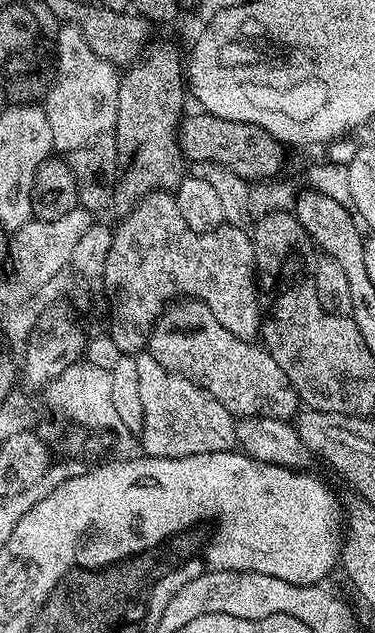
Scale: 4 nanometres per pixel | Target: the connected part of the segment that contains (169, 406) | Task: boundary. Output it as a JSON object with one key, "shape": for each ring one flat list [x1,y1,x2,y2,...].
{"shape":[[146,352,135,358,137,388,141,391,143,428,142,453,148,458,180,458,197,456,201,452,225,452,236,449,237,419,213,396,182,374,172,374,161,368]]}

